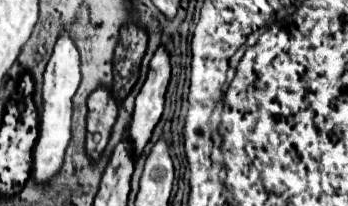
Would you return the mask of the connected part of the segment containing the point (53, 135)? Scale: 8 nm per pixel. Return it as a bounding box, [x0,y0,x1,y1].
[31,34,81,186]

